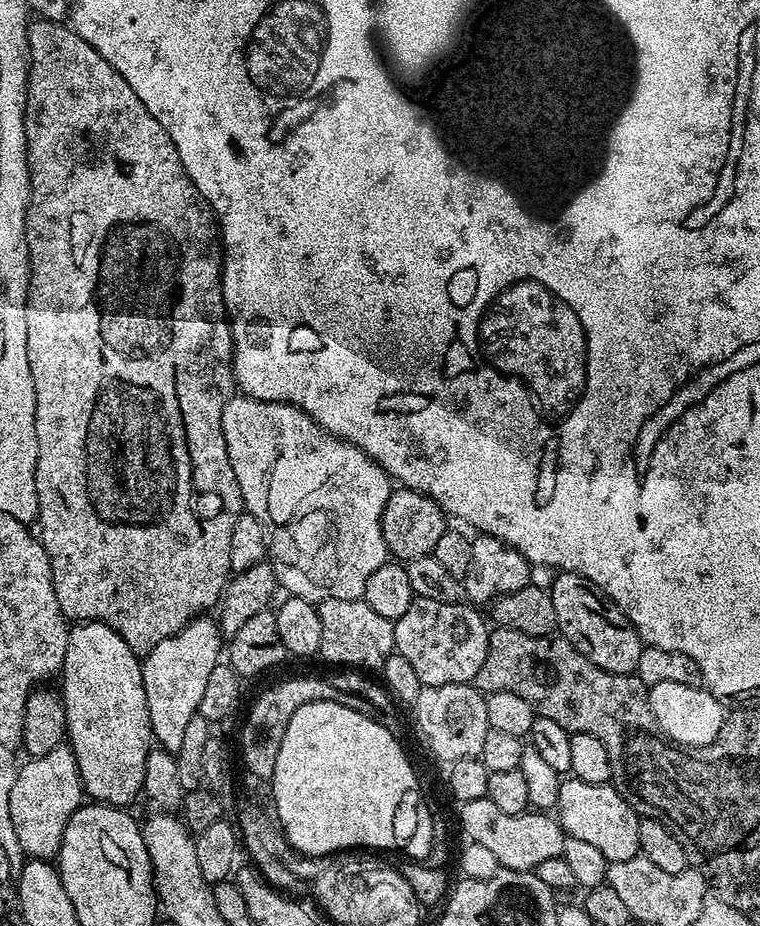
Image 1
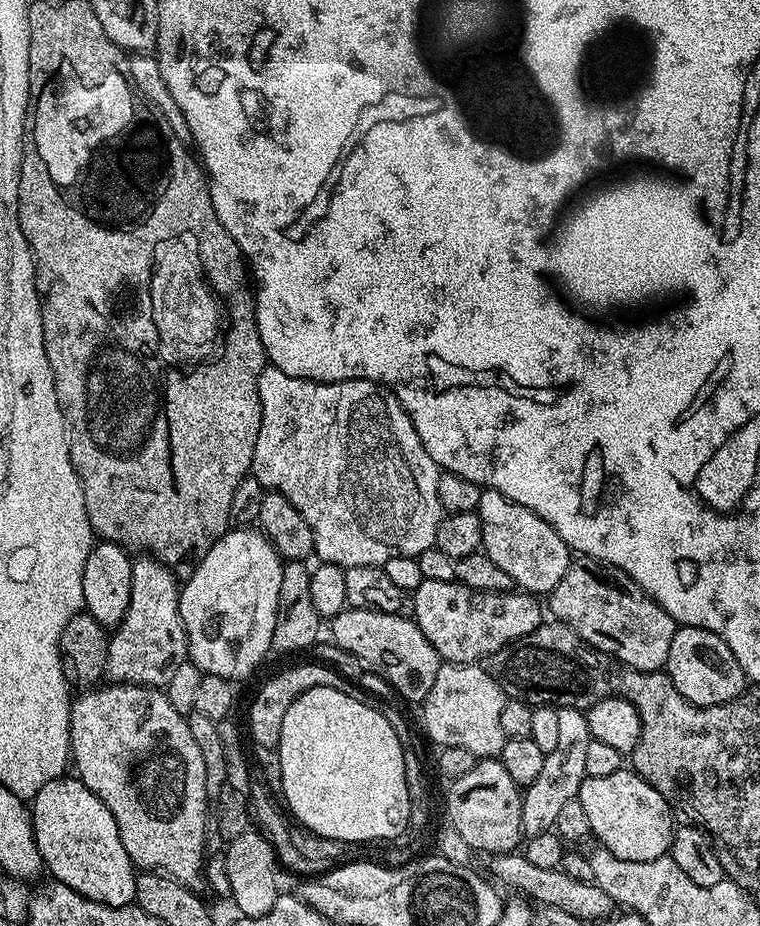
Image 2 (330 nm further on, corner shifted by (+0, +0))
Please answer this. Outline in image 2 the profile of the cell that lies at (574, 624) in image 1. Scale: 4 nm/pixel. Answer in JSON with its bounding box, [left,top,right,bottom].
[550,558,677,672]

